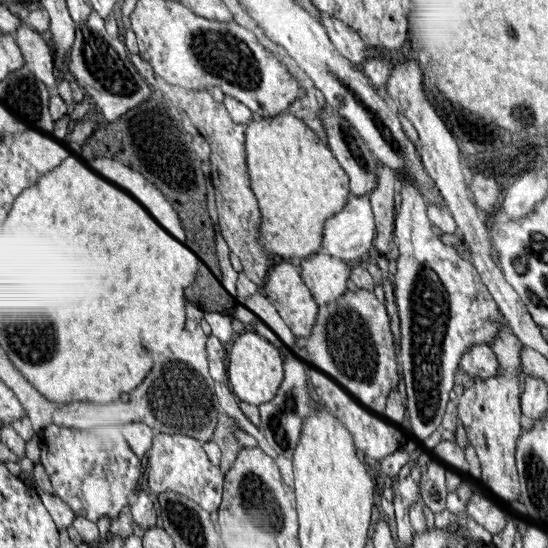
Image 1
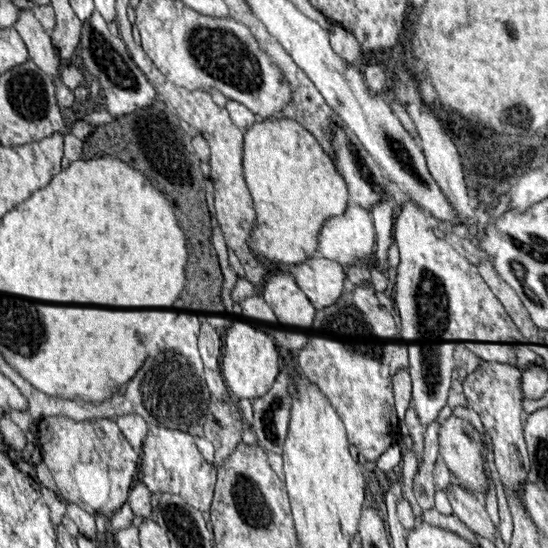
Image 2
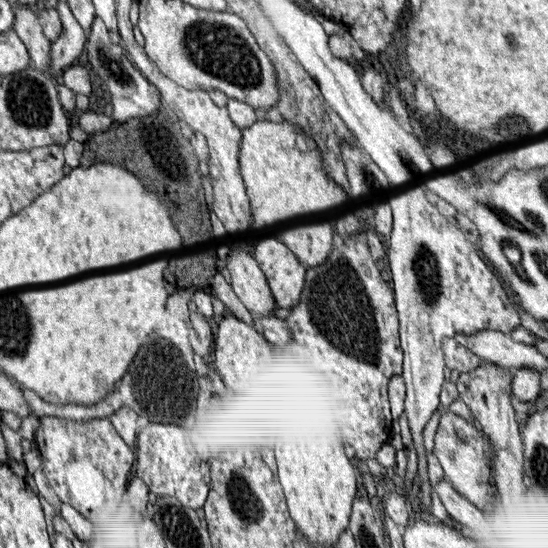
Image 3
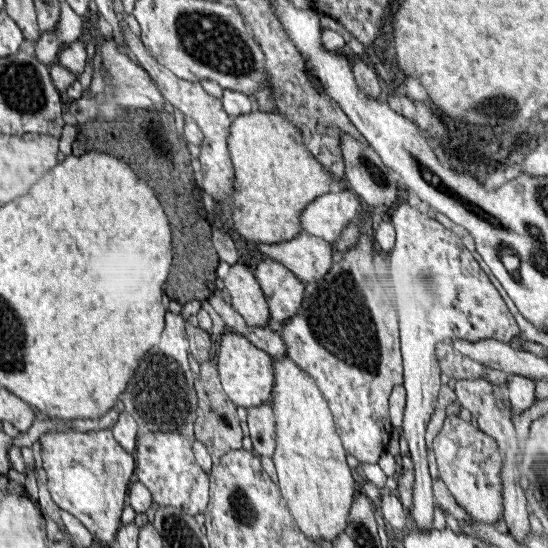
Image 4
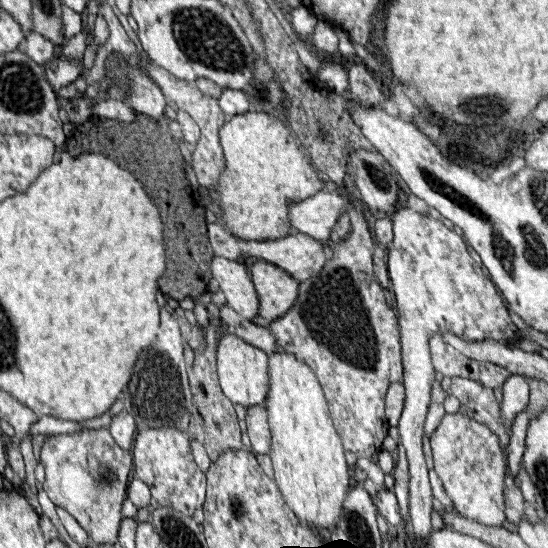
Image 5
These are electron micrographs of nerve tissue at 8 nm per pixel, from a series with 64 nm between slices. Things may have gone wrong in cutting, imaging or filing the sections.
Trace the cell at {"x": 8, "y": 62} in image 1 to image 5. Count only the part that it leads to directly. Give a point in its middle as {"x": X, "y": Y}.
{"x": 0, "y": 33}

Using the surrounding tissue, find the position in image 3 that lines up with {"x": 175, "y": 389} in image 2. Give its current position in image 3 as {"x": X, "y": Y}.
{"x": 170, "y": 384}

